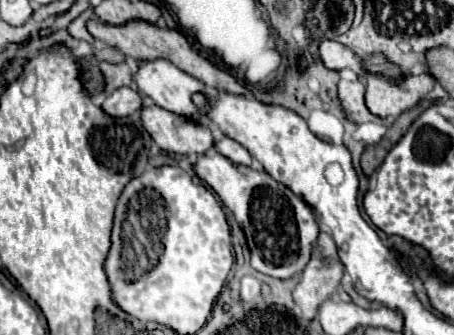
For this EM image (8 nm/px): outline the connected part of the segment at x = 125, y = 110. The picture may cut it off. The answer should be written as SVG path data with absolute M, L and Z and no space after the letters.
M119 88L113 94L107 96L107 100L101 104L101 108L115 118L131 116L143 108L143 98L131 90L131 88Z

